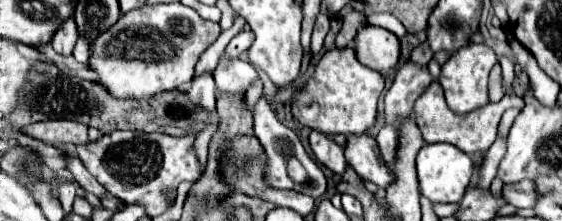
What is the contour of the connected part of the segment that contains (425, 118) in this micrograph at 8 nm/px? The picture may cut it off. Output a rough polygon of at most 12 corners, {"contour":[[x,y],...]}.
{"contour":[[433,81],[415,101],[425,143],[451,143],[485,153],[507,109],[523,97],[507,93],[465,117],[455,115]]}

